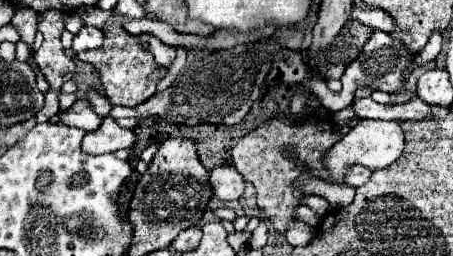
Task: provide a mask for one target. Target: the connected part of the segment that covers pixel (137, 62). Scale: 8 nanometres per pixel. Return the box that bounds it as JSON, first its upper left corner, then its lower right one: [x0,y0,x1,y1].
[76,20,160,108]

